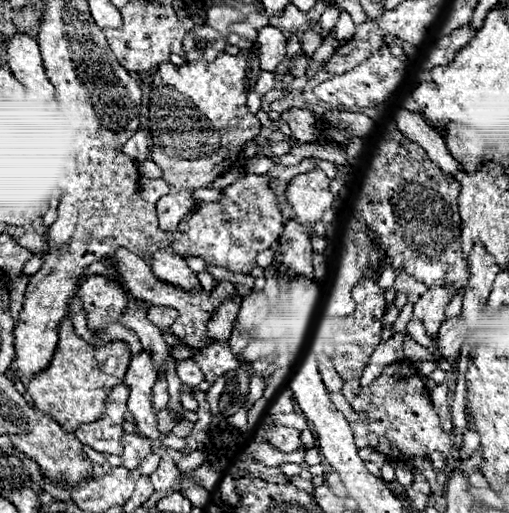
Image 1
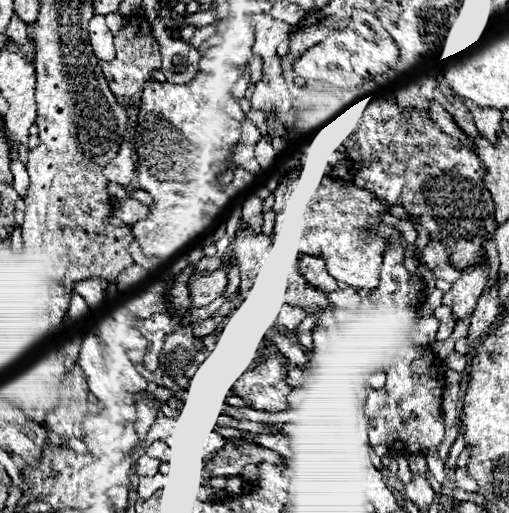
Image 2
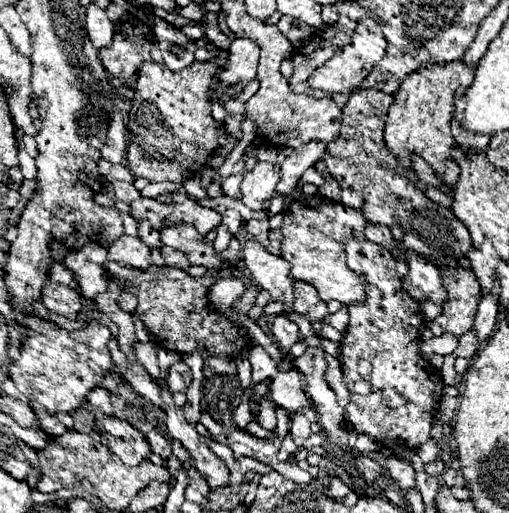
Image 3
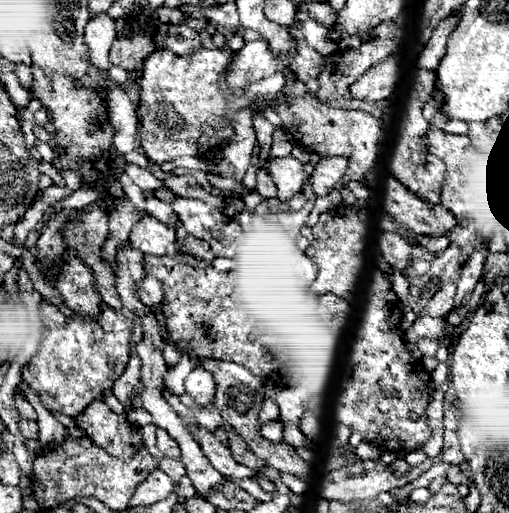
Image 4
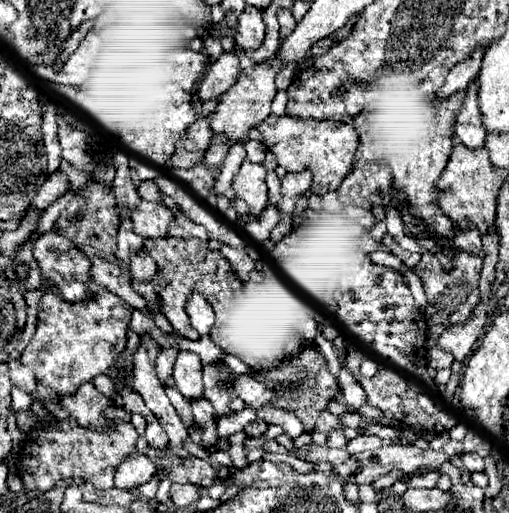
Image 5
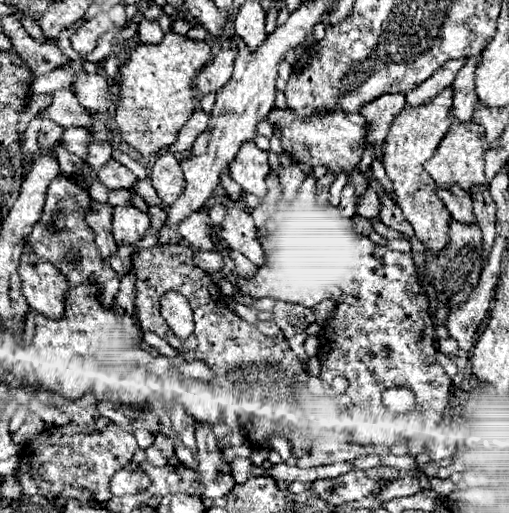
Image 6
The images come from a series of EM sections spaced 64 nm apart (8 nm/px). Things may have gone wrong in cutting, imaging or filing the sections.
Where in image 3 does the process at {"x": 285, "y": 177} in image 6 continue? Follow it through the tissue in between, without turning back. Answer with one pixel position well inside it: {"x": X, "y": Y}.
{"x": 301, "y": 160}

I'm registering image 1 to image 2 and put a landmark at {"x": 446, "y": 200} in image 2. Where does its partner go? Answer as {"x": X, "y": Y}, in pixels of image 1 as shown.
{"x": 416, "y": 211}

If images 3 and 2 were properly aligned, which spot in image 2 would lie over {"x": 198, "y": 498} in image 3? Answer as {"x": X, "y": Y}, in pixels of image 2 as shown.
{"x": 155, "y": 450}

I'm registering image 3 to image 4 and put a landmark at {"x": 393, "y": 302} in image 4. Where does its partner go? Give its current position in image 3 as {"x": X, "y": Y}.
{"x": 423, "y": 314}

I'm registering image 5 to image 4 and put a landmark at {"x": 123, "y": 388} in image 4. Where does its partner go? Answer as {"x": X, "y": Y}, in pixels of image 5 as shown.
{"x": 117, "y": 372}

